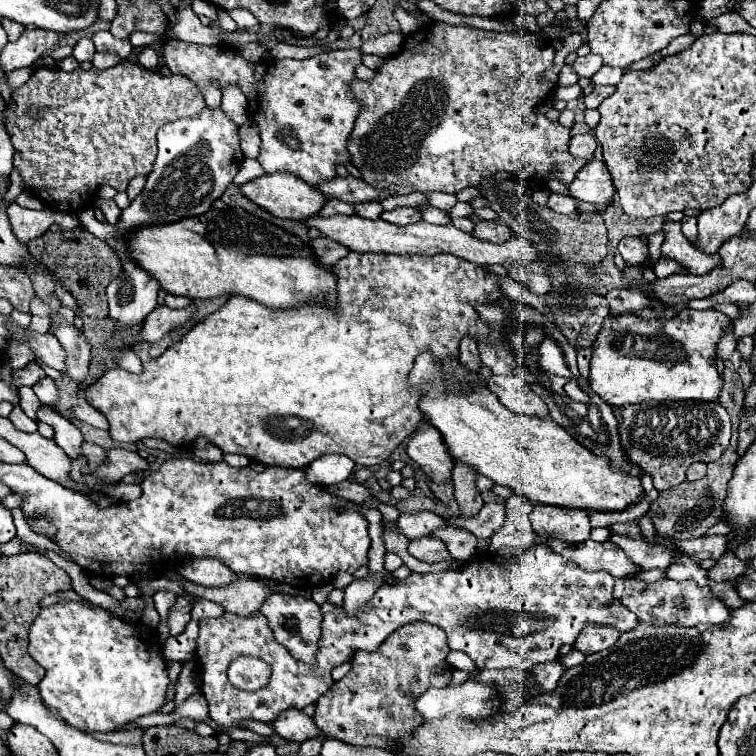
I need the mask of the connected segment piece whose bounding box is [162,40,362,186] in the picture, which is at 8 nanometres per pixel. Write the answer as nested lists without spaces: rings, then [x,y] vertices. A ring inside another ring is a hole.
[[[166,40],[162,44],[162,56],[164,56],[164,62],[166,66],[170,68],[172,74],[182,74],[186,78],[190,78],[198,88],[206,88],[208,82],[216,82],[218,88],[222,90],[226,84],[238,84],[242,88],[242,92],[246,92],[246,98],[248,98],[248,112],[250,112],[250,120],[260,128],[260,158],[258,162],[262,164],[262,168],[268,172],[268,174],[274,174],[274,172],[290,172],[294,176],[298,176],[300,180],[304,180],[306,184],[310,186],[318,186],[320,180],[326,180],[326,178],[334,178],[336,176],[336,166],[338,164],[348,164],[350,162],[350,154],[346,150],[348,146],[348,138],[350,138],[350,132],[354,128],[354,120],[358,118],[360,110],[362,110],[362,104],[358,102],[358,98],[352,94],[350,90],[350,84],[354,82],[354,70],[356,66],[362,64],[362,52],[360,50],[334,50],[334,52],[328,52],[328,54],[318,54],[314,58],[306,58],[306,60],[280,60],[280,62],[248,62],[244,60],[234,46],[226,46],[226,44],[218,44],[216,48],[212,46],[198,46],[198,44],[186,44],[186,42],[178,42],[178,40]]]

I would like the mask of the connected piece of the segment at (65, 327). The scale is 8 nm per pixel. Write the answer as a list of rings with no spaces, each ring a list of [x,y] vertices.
[[[60,322],[52,330],[52,334],[60,340],[60,344],[64,346],[64,350],[68,354],[68,360],[66,360],[68,374],[76,382],[82,382],[88,374],[88,362],[90,362],[90,344],[84,338],[82,330],[78,330],[74,324]]]

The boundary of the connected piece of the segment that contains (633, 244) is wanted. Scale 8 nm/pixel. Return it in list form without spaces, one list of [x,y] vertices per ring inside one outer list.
[[[622,238],[620,240],[620,254],[630,266],[642,264],[648,258],[648,246],[640,238]]]

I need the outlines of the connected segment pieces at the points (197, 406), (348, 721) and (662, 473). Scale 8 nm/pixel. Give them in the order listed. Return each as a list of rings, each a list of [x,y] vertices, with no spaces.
[[[350,252],[338,264],[330,268],[336,276],[336,302],[334,308],[326,308],[326,304],[306,304],[306,308],[294,308],[294,312],[274,312],[274,308],[264,308],[264,304],[252,302],[246,296],[232,296],[226,306],[206,320],[198,322],[180,342],[168,348],[158,360],[144,366],[142,374],[130,374],[122,368],[108,370],[98,382],[90,384],[84,390],[84,396],[92,408],[102,412],[110,424],[108,432],[116,442],[138,442],[142,438],[160,438],[170,442],[172,446],[184,446],[186,438],[192,444],[198,436],[208,438],[214,442],[222,452],[230,454],[244,454],[250,460],[256,460],[264,466],[288,466],[288,468],[306,468],[310,462],[320,458],[322,454],[344,454],[360,466],[374,466],[384,462],[400,444],[406,440],[420,424],[422,412],[418,408],[420,398],[424,396],[424,388],[412,386],[408,382],[408,374],[414,366],[414,360],[422,352],[430,352],[436,364],[442,364],[444,358],[458,358],[458,344],[464,336],[474,338],[476,342],[490,342],[490,326],[488,322],[480,320],[476,306],[478,304],[492,304],[504,298],[500,288],[500,276],[490,270],[480,268],[472,262],[462,262],[452,254],[436,254],[436,256],[396,256],[396,254],[358,254]]]
[[[406,624],[406,628],[398,628],[398,632],[390,636],[390,640],[382,642],[382,648],[378,648],[378,652],[356,652],[352,656],[352,668],[348,670],[348,674],[342,680],[334,682],[330,690],[318,698],[314,714],[316,726],[328,738],[336,738],[352,746],[384,748],[386,740],[382,738],[390,738],[390,742],[394,744],[396,738],[408,736],[410,730],[424,722],[414,708],[414,696],[420,696],[428,688],[442,688],[450,684],[452,666],[446,662],[448,652],[450,648],[446,648],[446,634],[440,628],[434,628],[430,624]]]
[[[648,402],[648,404],[630,404],[620,408],[622,426],[620,426],[620,442],[626,456],[640,466],[646,474],[652,476],[656,490],[668,490],[686,480],[686,468],[692,462],[714,462],[722,456],[730,442],[730,418],[728,412],[718,402]]]

